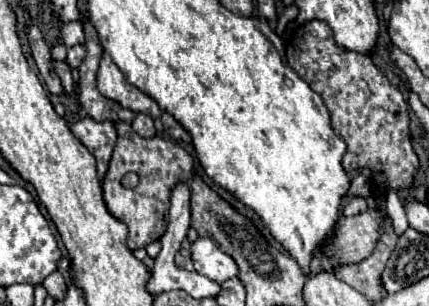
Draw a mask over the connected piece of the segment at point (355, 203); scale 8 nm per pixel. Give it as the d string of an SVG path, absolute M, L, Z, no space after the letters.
M353 196L353 198L347 200L347 204L345 204L345 208L343 208L343 214L345 214L345 216L355 216L355 214L365 212L365 210L367 210L367 202L365 202L365 198L361 198L361 196Z

